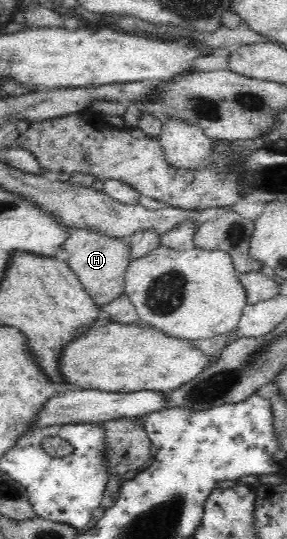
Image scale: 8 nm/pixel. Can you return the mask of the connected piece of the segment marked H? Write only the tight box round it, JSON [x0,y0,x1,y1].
[65,227,131,305]

